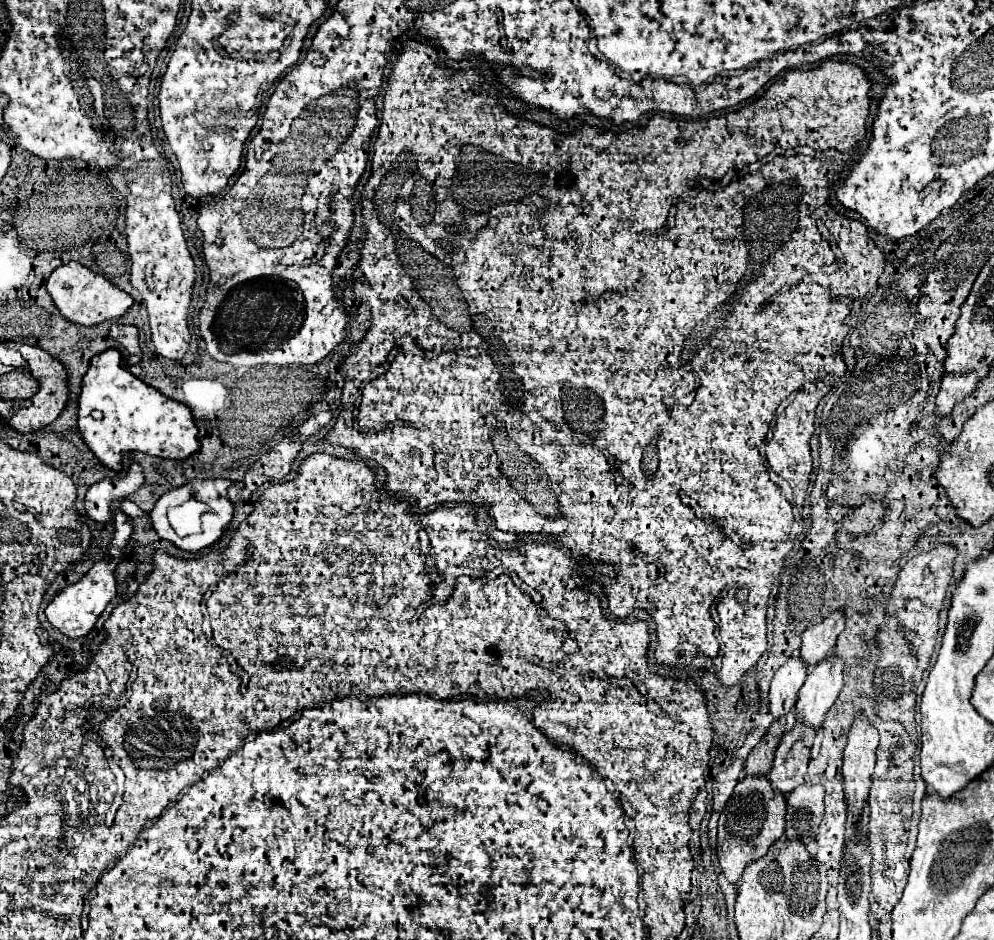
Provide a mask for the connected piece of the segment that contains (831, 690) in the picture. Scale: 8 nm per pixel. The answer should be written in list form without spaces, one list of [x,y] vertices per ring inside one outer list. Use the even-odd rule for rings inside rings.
[[[830,654],[820,666],[814,666],[800,688],[796,702],[796,722],[808,728],[822,728],[826,712],[836,702],[844,682],[842,682],[844,664],[836,654]]]

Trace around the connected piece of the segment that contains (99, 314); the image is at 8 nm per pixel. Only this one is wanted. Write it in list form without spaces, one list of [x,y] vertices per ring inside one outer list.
[[[68,262],[56,268],[46,286],[48,286],[50,296],[54,298],[54,304],[64,314],[64,318],[68,318],[70,322],[82,324],[82,326],[96,326],[104,320],[120,318],[134,304],[130,294],[126,294],[124,290],[114,286],[110,280],[106,280],[100,274],[94,274],[92,270],[88,270],[86,266],[78,262]]]

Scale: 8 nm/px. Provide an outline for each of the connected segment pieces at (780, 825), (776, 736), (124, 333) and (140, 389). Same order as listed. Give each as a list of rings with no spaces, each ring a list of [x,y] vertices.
[[[744,778],[738,782],[734,794],[730,796],[724,812],[718,820],[718,844],[716,854],[720,868],[730,884],[738,884],[744,868],[762,858],[768,848],[782,838],[784,834],[784,814],[786,814],[786,798],[780,798],[770,788],[768,778]]]
[[[780,718],[780,722],[772,722],[772,726],[768,728],[766,736],[760,740],[760,744],[748,754],[746,762],[744,762],[744,774],[748,776],[760,776],[760,774],[768,774],[774,762],[774,752],[784,736],[786,730],[786,718]]]
[[[116,324],[110,328],[110,334],[116,342],[120,342],[130,354],[140,354],[140,344],[138,344],[138,328],[136,326],[124,326]]]
[[[114,348],[106,350],[104,354],[98,354],[96,358],[92,358],[92,364],[82,382],[82,394],[78,398],[78,426],[80,426],[84,442],[96,454],[96,458],[110,470],[120,472],[122,456],[126,452],[146,452],[150,456],[160,456],[168,460],[186,460],[188,456],[196,454],[200,450],[200,442],[198,442],[198,428],[190,408],[164,396],[156,388],[144,384],[140,378],[124,370],[120,362],[122,362],[122,356]]]

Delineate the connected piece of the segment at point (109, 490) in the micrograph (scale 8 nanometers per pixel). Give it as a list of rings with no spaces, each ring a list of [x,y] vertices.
[[[134,462],[124,478],[104,478],[102,482],[90,486],[90,490],[86,494],[86,500],[84,500],[88,516],[96,522],[110,522],[114,518],[112,504],[116,500],[128,498],[142,484],[144,484],[142,466],[138,464],[138,476],[136,476],[136,462]]]

